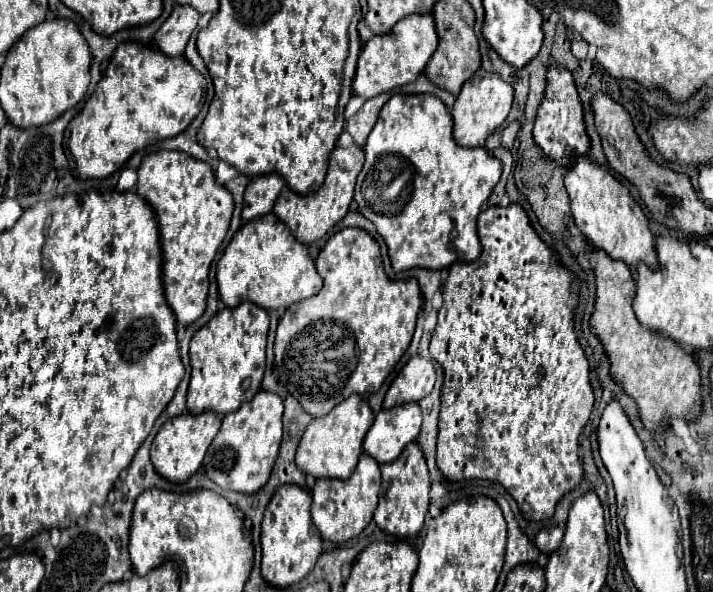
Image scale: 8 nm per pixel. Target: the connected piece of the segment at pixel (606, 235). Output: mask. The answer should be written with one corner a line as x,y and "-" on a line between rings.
591,156
577,158
577,162
565,174
565,186
569,192
575,224
593,248
633,268
637,268
637,264
647,264
649,268
659,266
655,238
649,230
643,210
629,196
629,190
623,188
605,168
597,166

